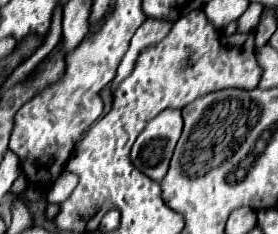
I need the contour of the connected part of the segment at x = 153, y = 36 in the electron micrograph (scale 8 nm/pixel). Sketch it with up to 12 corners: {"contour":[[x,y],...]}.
{"contour":[[148,18],[136,30],[110,92],[134,70],[140,52],[170,32],[170,20]]}

